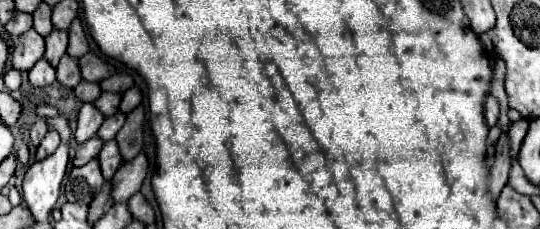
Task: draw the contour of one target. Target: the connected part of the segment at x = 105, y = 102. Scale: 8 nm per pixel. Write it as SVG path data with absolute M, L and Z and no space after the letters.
M104 92L100 94L100 98L94 102L94 106L108 118L114 116L118 112L120 106L120 94L112 94L112 92Z

